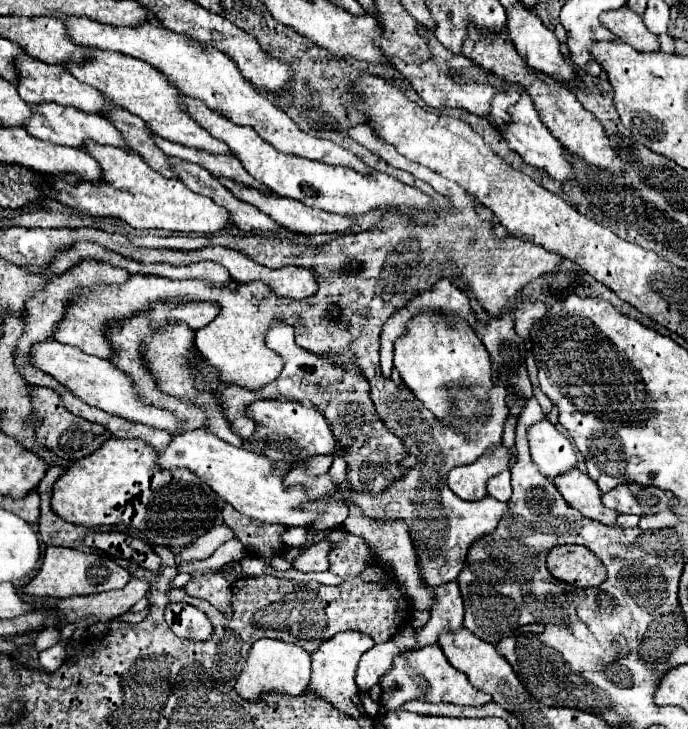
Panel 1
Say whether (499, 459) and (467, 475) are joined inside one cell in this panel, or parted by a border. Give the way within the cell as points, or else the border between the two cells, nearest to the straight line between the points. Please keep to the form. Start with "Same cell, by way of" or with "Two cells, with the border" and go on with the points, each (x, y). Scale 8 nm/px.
Same cell, by way of (482, 465)

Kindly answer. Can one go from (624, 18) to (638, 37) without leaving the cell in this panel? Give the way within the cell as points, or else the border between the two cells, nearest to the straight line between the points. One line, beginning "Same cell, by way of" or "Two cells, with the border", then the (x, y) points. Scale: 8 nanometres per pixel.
Same cell, by way of (630, 29)

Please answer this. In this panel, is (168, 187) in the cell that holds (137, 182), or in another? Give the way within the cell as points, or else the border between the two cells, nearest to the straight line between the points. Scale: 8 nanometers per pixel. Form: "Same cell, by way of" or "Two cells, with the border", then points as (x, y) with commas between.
Same cell, by way of (146, 186)

